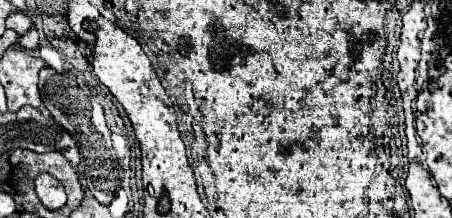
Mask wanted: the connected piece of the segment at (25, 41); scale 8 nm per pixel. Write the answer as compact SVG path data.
M34 28L20 38L20 46L22 46L24 50L38 50L38 48L40 48L40 40L38 40L38 34L36 34Z

